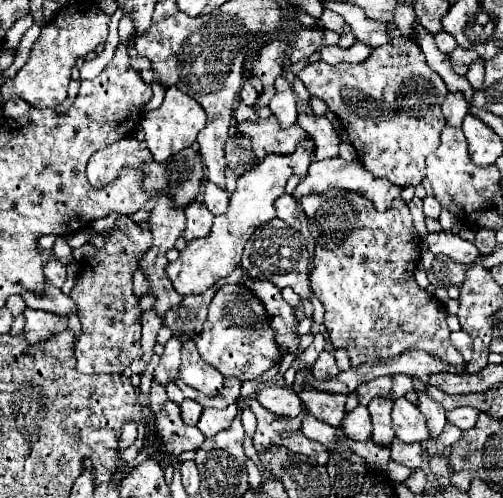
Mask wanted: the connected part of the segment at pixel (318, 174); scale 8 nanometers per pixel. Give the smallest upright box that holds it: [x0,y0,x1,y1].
[296,157,402,209]

